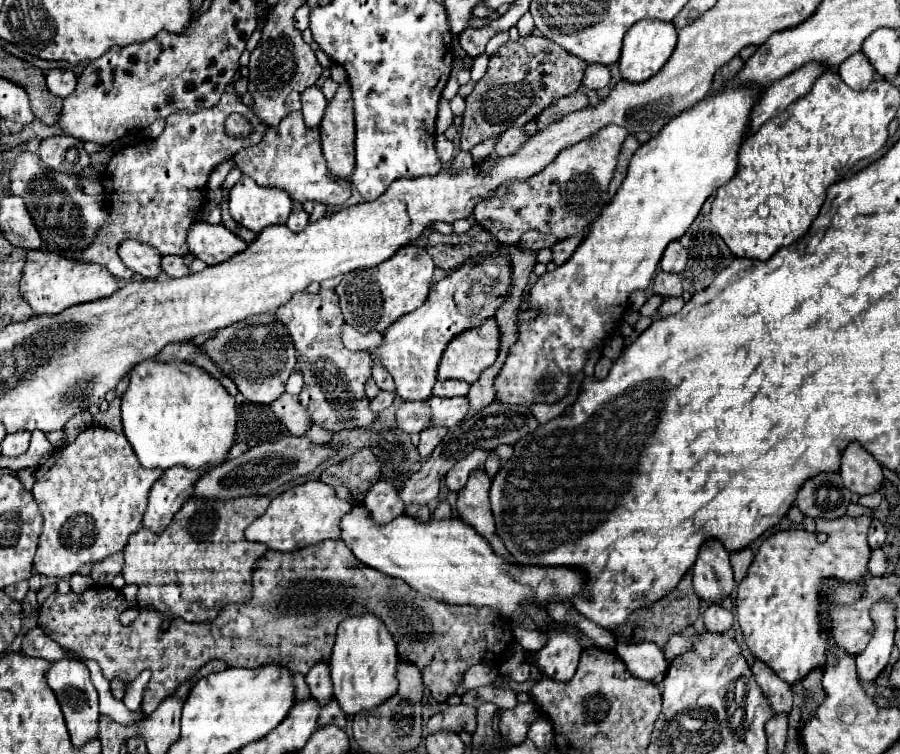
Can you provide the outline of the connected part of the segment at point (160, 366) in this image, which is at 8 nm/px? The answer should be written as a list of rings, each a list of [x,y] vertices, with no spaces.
[[[140,361],[130,373],[130,387],[122,397],[122,425],[144,469],[166,471],[182,465],[210,473],[222,465],[236,439],[234,397],[206,371],[188,363]]]

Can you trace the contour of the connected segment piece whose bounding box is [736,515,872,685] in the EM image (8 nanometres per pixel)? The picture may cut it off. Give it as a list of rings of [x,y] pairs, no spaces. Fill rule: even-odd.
[[[870,515],[850,521],[816,519],[818,531],[828,533],[826,543],[818,543],[814,533],[808,531],[778,529],[764,539],[746,579],[740,581],[736,611],[746,645],[756,659],[764,661],[788,685],[800,681],[814,667],[824,667],[832,641],[818,633],[820,583],[824,577],[848,581],[864,577],[870,557],[866,541],[870,523]]]

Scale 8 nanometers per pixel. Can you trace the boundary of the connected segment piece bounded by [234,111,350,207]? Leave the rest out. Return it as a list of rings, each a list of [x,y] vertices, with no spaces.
[[[302,111],[290,113],[278,125],[268,127],[268,133],[264,135],[264,139],[236,153],[234,161],[240,167],[244,177],[252,177],[260,187],[282,189],[294,201],[300,201],[300,203],[310,199],[316,203],[338,207],[346,203],[346,199],[350,197],[350,181],[334,177],[326,169],[326,161],[320,147],[320,133],[318,129],[308,129],[304,125]]]

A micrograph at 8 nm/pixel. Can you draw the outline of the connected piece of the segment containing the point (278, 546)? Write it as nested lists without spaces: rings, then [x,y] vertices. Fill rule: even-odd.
[[[306,481],[272,497],[266,513],[246,529],[246,539],[264,543],[274,551],[296,551],[306,545],[316,545],[324,539],[338,539],[342,535],[340,519],[350,513],[350,509],[352,505],[338,499],[330,485],[322,481]]]

